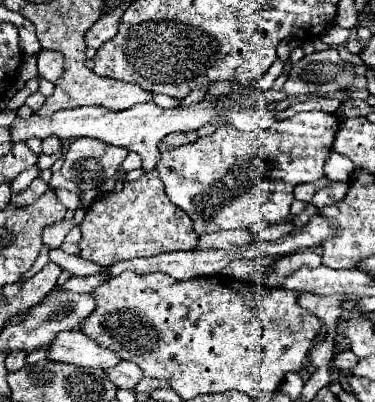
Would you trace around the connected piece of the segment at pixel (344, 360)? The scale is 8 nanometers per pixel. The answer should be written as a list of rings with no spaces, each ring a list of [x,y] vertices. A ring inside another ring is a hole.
[[[341,351],[341,353],[335,357],[335,367],[337,367],[339,371],[351,371],[357,361],[359,361],[359,359],[357,359],[357,355],[355,355],[353,351]]]

